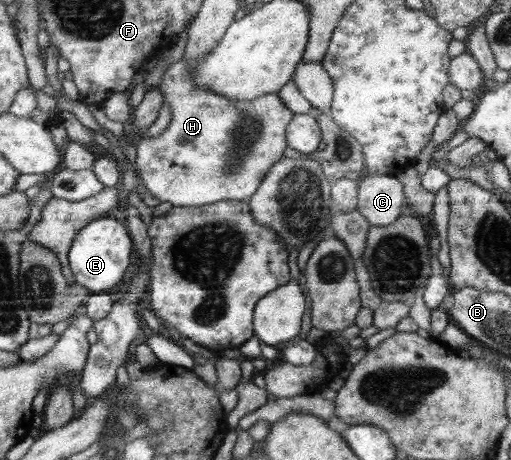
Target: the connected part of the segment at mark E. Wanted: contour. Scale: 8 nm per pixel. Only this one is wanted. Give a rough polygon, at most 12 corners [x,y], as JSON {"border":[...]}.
{"border":[[116,210],[75,235],[69,264],[90,293],[121,282],[133,241]]}

